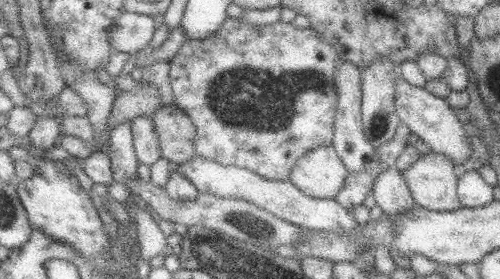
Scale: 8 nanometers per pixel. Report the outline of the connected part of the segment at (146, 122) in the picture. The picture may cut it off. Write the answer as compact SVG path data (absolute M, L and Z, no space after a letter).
M136 117L132 124L140 162L149 166L155 165L161 157L164 157L164 153L154 117Z

